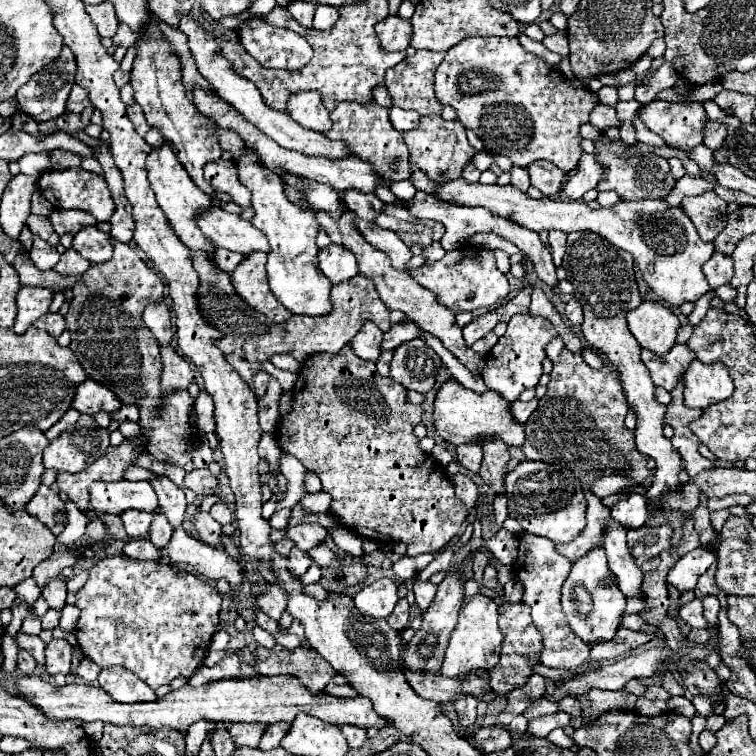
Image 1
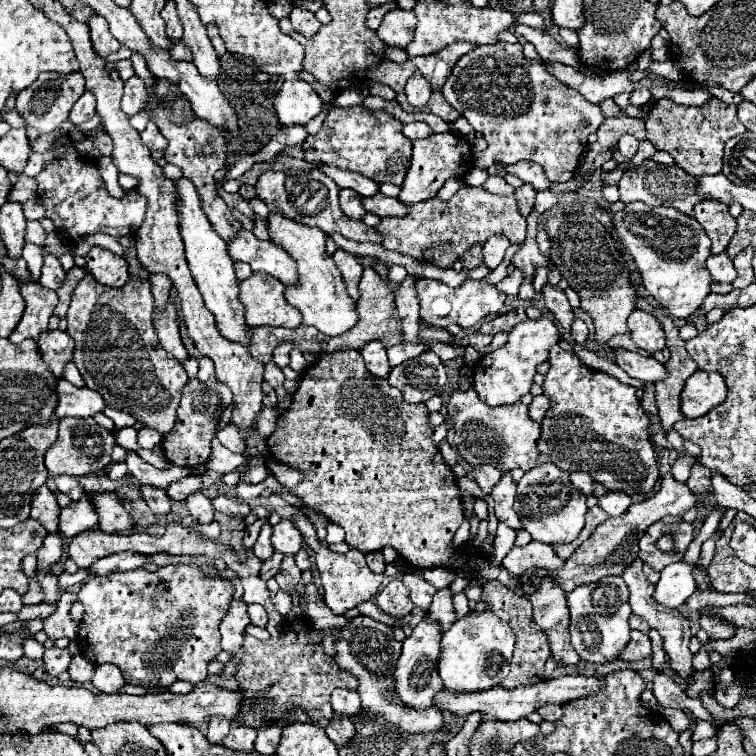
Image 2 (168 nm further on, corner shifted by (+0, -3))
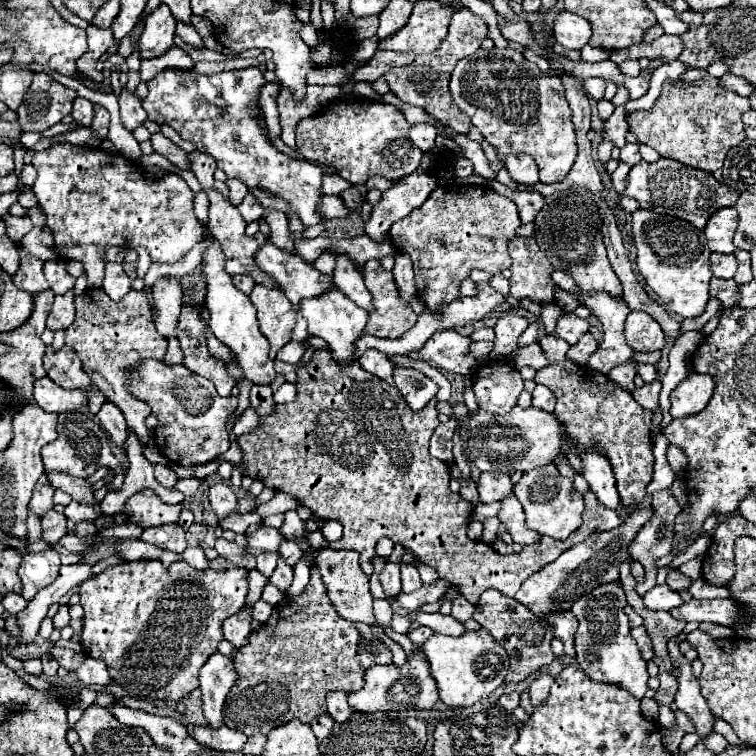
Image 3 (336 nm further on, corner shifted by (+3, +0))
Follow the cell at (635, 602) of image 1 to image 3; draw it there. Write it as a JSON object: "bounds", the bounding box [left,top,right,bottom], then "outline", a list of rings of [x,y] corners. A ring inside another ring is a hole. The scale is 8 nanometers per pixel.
{"bounds":[668,638,714,738],"outline":[[[676,638],[668,642],[668,650],[670,650],[670,658],[674,664],[678,664],[680,676],[678,676],[678,692],[676,692],[676,706],[680,712],[684,712],[690,722],[696,726],[696,734],[700,738],[706,738],[708,734],[712,734],[712,726],[714,726],[714,716],[708,708],[708,702],[704,700],[704,696],[700,694],[700,684],[694,678],[688,660],[680,654],[678,642]]]}

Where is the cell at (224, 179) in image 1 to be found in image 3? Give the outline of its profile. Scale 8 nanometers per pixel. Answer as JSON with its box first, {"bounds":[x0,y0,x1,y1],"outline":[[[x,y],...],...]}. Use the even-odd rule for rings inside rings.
{"bounds":[264,212,298,254],"outline":[[[264,212],[264,218],[266,218],[268,226],[270,226],[270,242],[276,244],[284,252],[298,254],[296,244],[290,238],[290,232],[288,232],[288,220],[286,220],[286,216],[282,212]]]}

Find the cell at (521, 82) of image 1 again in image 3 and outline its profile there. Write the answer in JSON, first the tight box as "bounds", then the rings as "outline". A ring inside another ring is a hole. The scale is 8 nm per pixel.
{"bounds":[450,48,576,184],"outline":[[[506,48],[506,50],[476,50],[472,58],[464,58],[456,64],[452,78],[450,78],[450,92],[456,106],[466,112],[472,124],[484,134],[484,138],[498,150],[498,158],[506,158],[508,154],[530,154],[540,170],[542,184],[562,182],[570,172],[576,160],[576,134],[574,124],[570,120],[572,112],[564,98],[564,86],[560,78],[544,74],[538,70],[536,64],[528,62],[520,50]]]}

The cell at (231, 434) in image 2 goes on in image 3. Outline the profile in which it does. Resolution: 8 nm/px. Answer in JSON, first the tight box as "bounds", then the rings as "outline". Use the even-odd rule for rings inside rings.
{"bounds":[238,350,620,604],"outline":[[[316,350],[312,358],[296,370],[294,402],[276,404],[272,414],[260,418],[260,426],[256,430],[238,436],[238,444],[242,448],[242,466],[250,478],[262,480],[268,488],[292,494],[318,518],[338,520],[344,526],[342,540],[332,542],[330,546],[360,552],[360,564],[364,574],[371,576],[371,560],[374,560],[376,555],[376,542],[378,538],[386,536],[394,542],[400,542],[404,548],[414,550],[422,564],[432,566],[440,574],[440,578],[460,588],[460,594],[472,604],[478,604],[480,594],[488,588],[496,588],[504,596],[512,598],[526,578],[530,578],[546,564],[554,562],[570,546],[574,546],[576,542],[584,542],[596,532],[606,532],[620,526],[616,510],[604,508],[604,504],[596,500],[596,494],[588,490],[584,494],[584,522],[564,542],[544,536],[540,544],[524,546],[520,554],[502,556],[490,544],[470,540],[466,536],[466,528],[470,524],[474,506],[468,500],[460,498],[460,494],[450,492],[448,464],[428,454],[430,436],[436,426],[436,400],[432,400],[422,412],[410,412],[408,404],[404,402],[400,392],[396,392],[394,386],[362,370],[358,362],[350,366],[340,366],[332,360],[328,350]]]}

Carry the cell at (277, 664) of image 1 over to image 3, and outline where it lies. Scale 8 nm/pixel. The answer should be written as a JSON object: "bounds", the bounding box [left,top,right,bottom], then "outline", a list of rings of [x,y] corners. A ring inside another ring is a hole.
{"bounds":[224,566,364,736],"outline":[[[312,566],[310,582],[298,596],[284,596],[276,606],[266,624],[250,634],[250,642],[234,654],[234,668],[238,672],[238,682],[228,692],[228,704],[224,704],[224,724],[232,730],[240,730],[246,736],[268,734],[272,728],[286,724],[290,720],[300,720],[310,724],[316,716],[326,714],[324,696],[330,690],[354,692],[364,686],[364,670],[356,660],[360,650],[360,632],[356,624],[338,616],[328,600],[322,576],[316,566]]]}

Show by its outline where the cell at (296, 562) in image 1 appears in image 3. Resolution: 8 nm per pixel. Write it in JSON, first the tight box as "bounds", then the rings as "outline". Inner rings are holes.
{"bounds":[270,558,292,594],"outline":[[[284,558],[278,560],[278,566],[276,566],[276,570],[274,570],[270,582],[272,582],[272,584],[274,584],[282,594],[288,592],[290,584],[292,584],[292,568],[284,562]]]}

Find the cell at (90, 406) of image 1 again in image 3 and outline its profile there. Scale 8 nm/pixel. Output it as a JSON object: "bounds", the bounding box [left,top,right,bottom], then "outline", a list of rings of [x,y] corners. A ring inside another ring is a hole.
{"bounds":[34,376,88,412],"outline":[[[48,376],[36,380],[34,384],[34,400],[46,412],[70,412],[74,408],[82,408],[88,404],[88,394],[76,390],[64,390],[56,386]]]}

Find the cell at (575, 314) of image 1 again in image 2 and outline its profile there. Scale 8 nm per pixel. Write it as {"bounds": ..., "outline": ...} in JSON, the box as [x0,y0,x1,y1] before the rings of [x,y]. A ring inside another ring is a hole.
{"bounds":[571,317,589,343],"outline":[[[577,317],[577,319],[571,323],[571,337],[573,337],[577,343],[585,343],[585,341],[589,339],[589,329],[587,329],[587,325],[585,325],[583,319]]]}

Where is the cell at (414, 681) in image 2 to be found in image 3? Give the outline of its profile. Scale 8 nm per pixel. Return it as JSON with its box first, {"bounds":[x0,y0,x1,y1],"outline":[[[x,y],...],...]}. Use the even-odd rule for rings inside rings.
{"bounds":[348,652,438,712],"outline":[[[416,652],[404,666],[372,666],[364,674],[364,686],[348,694],[348,704],[354,712],[388,712],[388,710],[430,710],[438,702],[436,680],[432,680],[430,664],[424,652]]]}

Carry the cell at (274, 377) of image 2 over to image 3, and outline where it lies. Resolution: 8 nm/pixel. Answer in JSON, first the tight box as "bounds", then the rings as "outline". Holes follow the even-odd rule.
{"bounds":[202,238,276,386],"outline":[[[212,238],[212,240],[208,240],[208,246],[210,248],[204,252],[202,266],[204,266],[204,276],[208,282],[206,308],[210,310],[210,330],[232,352],[236,364],[242,370],[246,380],[250,380],[252,384],[260,384],[260,386],[272,384],[272,380],[276,378],[276,370],[274,370],[274,362],[270,362],[270,358],[268,358],[268,350],[270,350],[268,340],[258,328],[256,308],[252,306],[248,296],[244,296],[244,292],[240,292],[232,284],[232,276],[228,276],[224,272],[224,256],[222,256],[220,244]]]}

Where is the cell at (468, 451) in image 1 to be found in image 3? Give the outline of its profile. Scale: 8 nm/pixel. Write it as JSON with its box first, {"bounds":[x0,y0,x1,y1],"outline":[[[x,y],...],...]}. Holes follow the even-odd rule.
{"bounds":[478,472,514,502],"outline":[[[484,472],[478,480],[478,494],[482,502],[500,502],[508,496],[514,496],[512,482],[508,474]]]}

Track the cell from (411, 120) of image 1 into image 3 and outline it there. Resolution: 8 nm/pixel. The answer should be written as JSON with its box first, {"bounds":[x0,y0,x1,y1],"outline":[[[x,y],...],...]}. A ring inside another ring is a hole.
{"bounds":[410,124,436,152],"outline":[[[416,124],[410,128],[410,140],[424,152],[436,146],[436,128],[432,124]]]}

